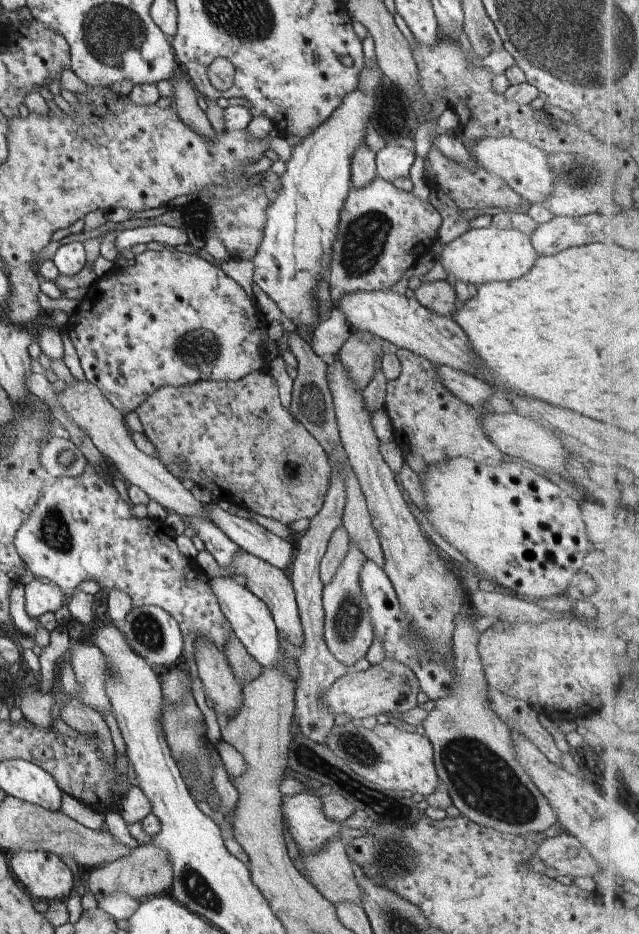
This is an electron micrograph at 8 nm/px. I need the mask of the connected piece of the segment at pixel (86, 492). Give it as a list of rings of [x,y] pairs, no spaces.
[[[86,463],[86,470],[80,474],[80,476],[73,477],[64,477],[57,478],[54,481],[54,484],[46,490],[46,492],[41,495],[41,497],[37,500],[36,506],[32,509],[32,514],[30,514],[30,518],[22,524],[20,530],[18,530],[18,534],[14,536],[14,546],[16,546],[16,550],[18,554],[20,554],[20,558],[24,560],[27,567],[32,572],[33,576],[39,576],[48,578],[51,582],[54,582],[66,596],[68,596],[68,602],[64,604],[64,606],[60,606],[56,612],[54,612],[56,620],[60,625],[67,625],[71,621],[71,612],[68,610],[68,603],[70,602],[71,596],[73,594],[74,588],[80,584],[80,582],[84,582],[84,580],[94,580],[98,586],[102,588],[106,588],[106,590],[112,590],[112,588],[116,588],[116,590],[122,590],[122,592],[126,592],[128,596],[132,599],[134,607],[144,607],[145,605],[154,605],[162,608],[162,610],[168,612],[174,620],[176,620],[179,624],[180,630],[182,632],[183,640],[185,641],[183,646],[183,656],[181,659],[181,663],[188,670],[188,674],[190,674],[190,680],[192,680],[192,696],[194,697],[194,701],[196,706],[200,708],[204,716],[204,721],[206,724],[206,737],[211,744],[214,746],[219,743],[221,738],[221,727],[218,724],[218,714],[211,707],[208,707],[205,701],[205,691],[203,690],[203,684],[198,676],[198,668],[196,668],[196,662],[194,662],[194,642],[196,642],[196,638],[198,636],[204,636],[204,638],[208,638],[214,646],[218,646],[220,650],[224,651],[224,646],[226,646],[226,642],[228,642],[228,638],[230,638],[230,634],[232,634],[232,627],[230,626],[229,620],[226,620],[224,614],[222,614],[222,610],[220,610],[220,605],[218,604],[216,596],[214,596],[214,592],[210,590],[210,586],[208,586],[208,578],[204,577],[204,573],[200,571],[200,569],[195,565],[194,561],[186,558],[184,554],[180,553],[178,550],[178,546],[175,542],[176,535],[174,534],[172,528],[166,524],[166,521],[157,520],[153,517],[144,517],[144,518],[136,518],[136,516],[132,516],[132,507],[128,502],[124,502],[122,498],[120,498],[120,493],[118,489],[108,482],[104,482],[98,474],[96,474],[96,470],[94,470],[94,466],[90,463]]]

